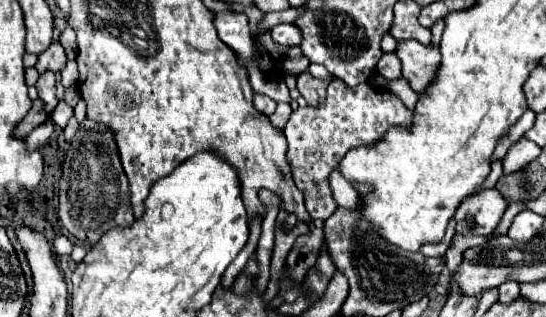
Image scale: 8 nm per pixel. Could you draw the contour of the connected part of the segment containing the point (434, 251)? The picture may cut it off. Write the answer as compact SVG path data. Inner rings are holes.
M447 227L445 237L439 243L427 243L427 247L423 247L421 253L425 257L443 257L445 251L447 251L447 247L451 245L451 239L453 239L453 231L451 231L451 227Z

